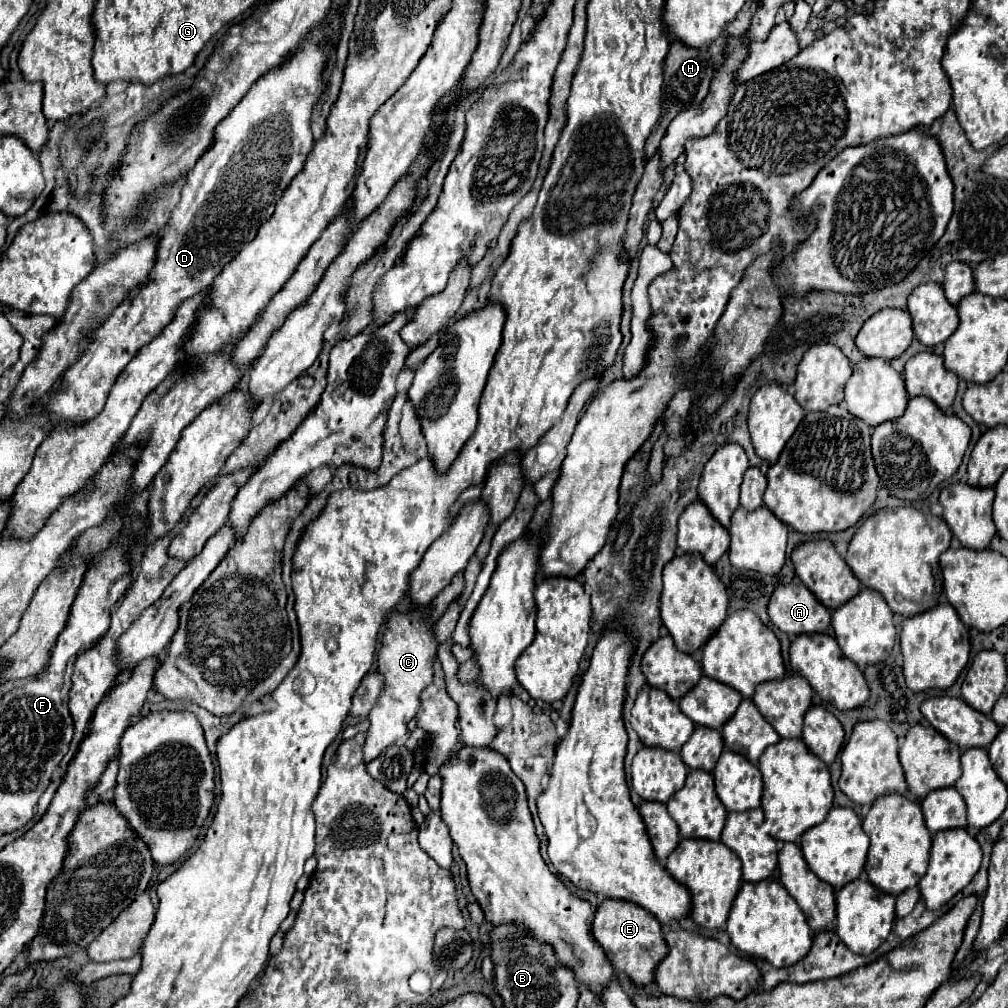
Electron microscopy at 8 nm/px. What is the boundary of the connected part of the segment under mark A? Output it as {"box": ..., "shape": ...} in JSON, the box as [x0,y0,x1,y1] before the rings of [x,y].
{"box":[768,583,830,636],"shape":[[[802,583],[778,585],[768,603],[768,615],[789,636],[822,633],[830,627],[830,611]]]}

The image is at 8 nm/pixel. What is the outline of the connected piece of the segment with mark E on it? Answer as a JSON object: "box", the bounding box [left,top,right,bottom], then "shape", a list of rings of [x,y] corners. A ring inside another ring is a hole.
{"box":[592,899,668,987],"shape":[[[604,899],[596,909],[592,933],[594,933],[594,939],[606,951],[614,969],[620,973],[626,973],[630,981],[638,987],[654,981],[654,969],[668,953],[666,941],[662,937],[662,925],[658,923],[658,919],[630,901]]]}

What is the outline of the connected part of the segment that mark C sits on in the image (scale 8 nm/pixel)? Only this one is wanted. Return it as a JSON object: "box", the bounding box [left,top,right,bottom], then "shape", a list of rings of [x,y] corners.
{"box":[364,613,436,759],"shape":[[[398,613],[388,619],[382,649],[378,653],[378,671],[384,675],[384,691],[368,715],[368,739],[364,745],[364,759],[378,757],[388,745],[396,743],[408,733],[408,721],[416,717],[420,705],[420,691],[432,683],[432,661],[436,657],[436,641],[432,639],[432,627],[428,627],[414,613]]]}

